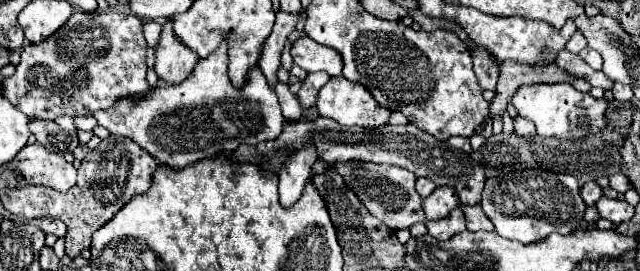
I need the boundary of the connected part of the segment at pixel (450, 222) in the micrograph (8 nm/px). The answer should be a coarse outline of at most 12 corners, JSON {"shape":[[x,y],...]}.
{"shape":[[454,208],[440,222],[426,222],[428,234],[436,240],[448,240],[460,234],[464,214]]}

